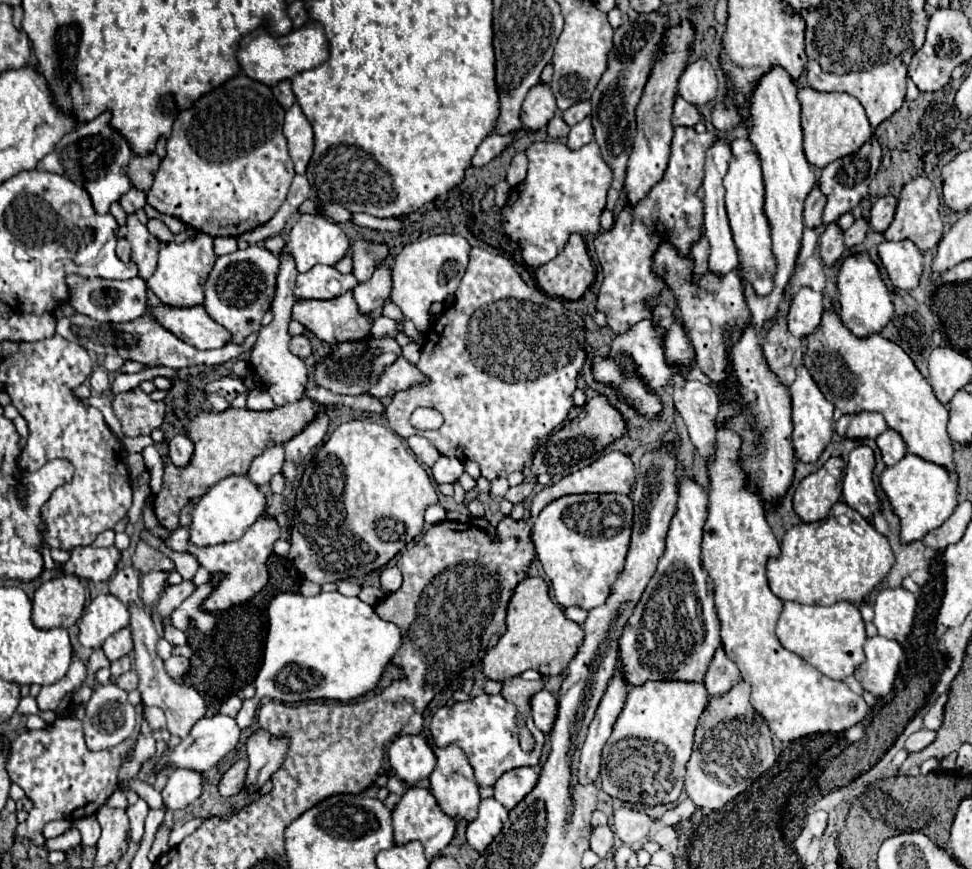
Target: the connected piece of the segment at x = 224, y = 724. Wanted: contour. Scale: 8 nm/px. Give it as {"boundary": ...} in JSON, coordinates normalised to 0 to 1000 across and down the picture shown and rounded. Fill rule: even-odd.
{"boundary":[[[216,824],[216,826],[208,826],[191,849],[187,849],[187,854],[179,861],[179,863],[171,863],[169,872],[165,875],[165,884],[169,884],[173,877],[177,877],[181,884],[198,884],[202,888],[214,888],[218,881],[224,879],[226,872],[230,872],[237,863],[241,863],[241,858],[245,854],[241,854],[245,849],[245,835],[241,831],[241,826],[237,824]]]}

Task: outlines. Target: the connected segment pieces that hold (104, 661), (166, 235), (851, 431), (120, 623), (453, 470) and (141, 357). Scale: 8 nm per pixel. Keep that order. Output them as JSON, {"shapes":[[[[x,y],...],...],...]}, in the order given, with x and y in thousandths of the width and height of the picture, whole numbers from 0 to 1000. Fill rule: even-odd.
{"shapes":[[[[97,748],[97,753],[95,753],[93,759],[91,759],[91,771],[99,773],[99,771],[109,769],[109,766],[113,766],[113,762],[111,762],[111,757],[107,755],[107,750],[105,750],[105,748]]],[[[152,253],[150,262],[152,262],[152,267],[154,267],[158,274],[163,274],[165,278],[177,278],[177,276],[179,276],[179,269],[177,269],[177,267],[173,265],[173,260],[169,260],[165,253]]],[[[885,474],[885,476],[868,476],[860,486],[860,497],[868,504],[889,506],[889,504],[903,504],[912,497],[914,490],[903,474]]],[[[101,684],[82,713],[82,741],[103,746],[111,732],[132,720],[132,700],[115,684]]],[[[453,525],[449,529],[449,534],[444,536],[444,548],[451,557],[457,555],[467,555],[473,550],[473,545],[477,543],[477,534],[471,527],[461,527],[461,525]]],[[[74,361],[74,364],[64,364],[58,368],[58,384],[64,389],[84,396],[88,403],[97,405],[109,405],[109,407],[121,407],[128,414],[140,414],[150,421],[175,421],[175,423],[195,423],[195,421],[220,421],[220,419],[230,419],[237,417],[239,412],[245,412],[251,407],[249,396],[235,396],[224,403],[204,403],[187,391],[183,391],[179,384],[169,380],[160,368],[156,368],[152,361],[128,371],[128,373],[103,373],[99,368],[93,368],[84,361]]]]}

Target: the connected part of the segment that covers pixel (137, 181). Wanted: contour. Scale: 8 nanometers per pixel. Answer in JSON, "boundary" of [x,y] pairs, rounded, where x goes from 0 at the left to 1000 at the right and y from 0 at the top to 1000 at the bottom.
{"boundary":[[[138,177],[134,189],[132,189],[132,203],[136,207],[136,214],[152,221],[163,191],[165,191],[165,180],[163,177],[150,177],[150,180]]]}

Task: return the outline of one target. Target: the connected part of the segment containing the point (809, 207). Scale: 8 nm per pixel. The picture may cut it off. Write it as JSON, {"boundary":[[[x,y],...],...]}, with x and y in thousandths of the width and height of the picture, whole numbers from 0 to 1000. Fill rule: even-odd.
{"boundary":[[[837,214],[835,221],[829,228],[829,235],[827,235],[827,258],[829,258],[829,262],[846,260],[848,235],[850,235],[848,223],[842,219],[842,214]]]}

